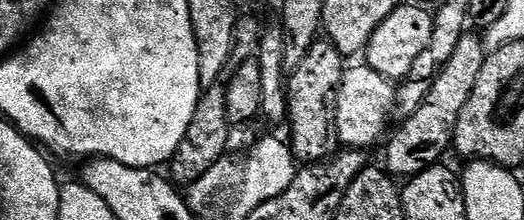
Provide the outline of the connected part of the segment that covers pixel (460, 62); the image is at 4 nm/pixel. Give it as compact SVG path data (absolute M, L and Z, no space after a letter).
M467 31L460 43L456 43L452 59L441 65L437 70L439 73L432 77L428 95L424 95L424 103L420 103L418 110L403 120L406 122L394 134L389 134L390 142L389 137L385 142L384 168L387 173L398 179L409 179L443 160L446 149L448 153L453 146L456 119L460 119L460 111L464 111L464 103L468 103L472 87L476 87L476 79L480 75L480 67L484 67L485 58L483 38L477 32Z

